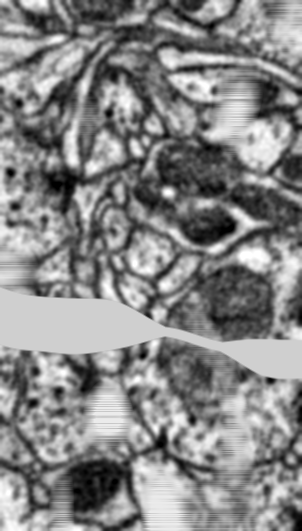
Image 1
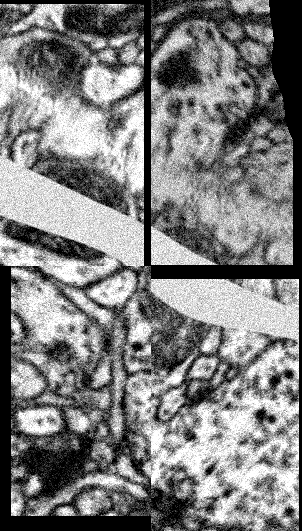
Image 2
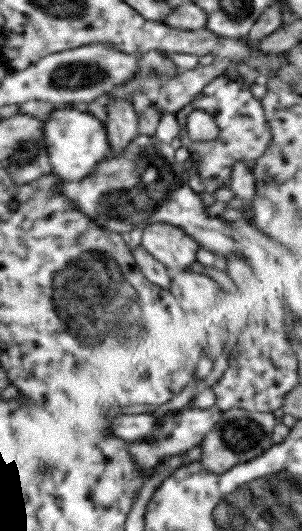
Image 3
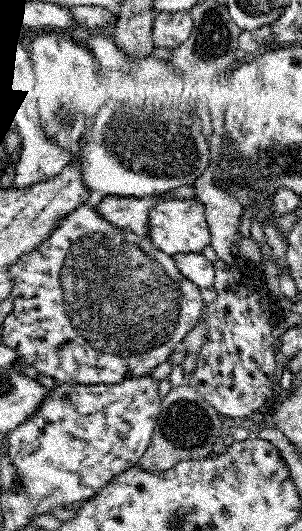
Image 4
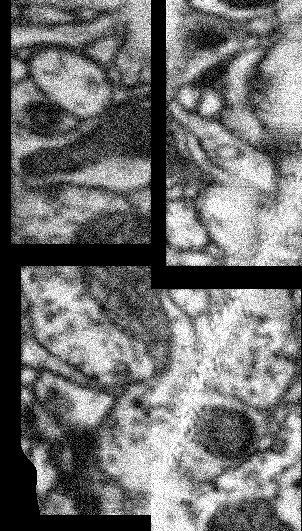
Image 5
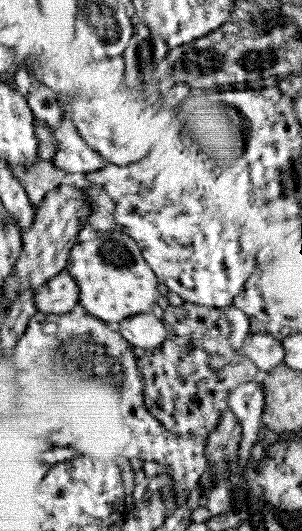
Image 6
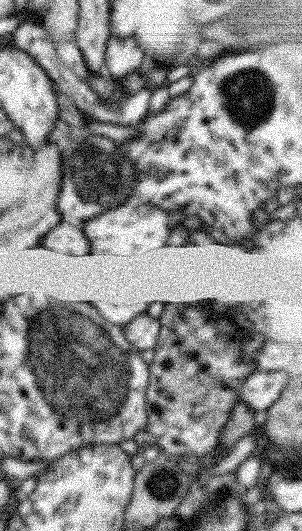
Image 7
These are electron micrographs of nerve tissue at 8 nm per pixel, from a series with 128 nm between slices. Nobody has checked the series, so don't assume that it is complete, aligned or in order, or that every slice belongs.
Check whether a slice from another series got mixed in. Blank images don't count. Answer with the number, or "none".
none

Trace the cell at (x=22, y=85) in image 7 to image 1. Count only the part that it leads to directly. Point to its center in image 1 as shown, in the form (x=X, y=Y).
(x=260, y=145)

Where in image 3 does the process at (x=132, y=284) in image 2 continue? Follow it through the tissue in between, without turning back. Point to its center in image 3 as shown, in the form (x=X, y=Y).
(x=191, y=291)

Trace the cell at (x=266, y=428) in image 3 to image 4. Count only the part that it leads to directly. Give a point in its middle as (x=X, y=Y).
(x=187, y=426)

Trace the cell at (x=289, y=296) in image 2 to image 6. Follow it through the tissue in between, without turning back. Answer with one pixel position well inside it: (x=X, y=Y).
(x=301, y=350)

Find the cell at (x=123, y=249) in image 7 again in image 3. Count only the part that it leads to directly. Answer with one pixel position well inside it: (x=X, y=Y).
(x=173, y=247)

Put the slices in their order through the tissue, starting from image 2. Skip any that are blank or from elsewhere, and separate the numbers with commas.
2, 6, 7, 4, 5, 1, 3

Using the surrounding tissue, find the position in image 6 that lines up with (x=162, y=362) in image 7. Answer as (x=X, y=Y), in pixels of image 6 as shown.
(x=169, y=368)

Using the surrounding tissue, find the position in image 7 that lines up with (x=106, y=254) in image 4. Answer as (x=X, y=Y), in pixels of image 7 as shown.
(x=64, y=319)

